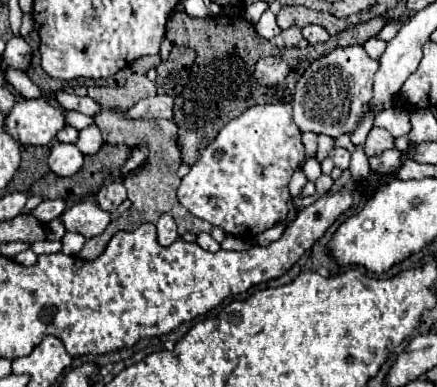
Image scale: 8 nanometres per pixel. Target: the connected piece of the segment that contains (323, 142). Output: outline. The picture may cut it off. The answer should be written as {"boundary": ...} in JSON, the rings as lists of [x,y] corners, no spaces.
{"boundary":[[[319,134],[317,139],[318,148],[315,158],[321,163],[324,157],[330,157],[330,155],[332,155],[332,151],[334,151],[334,137]]]}

